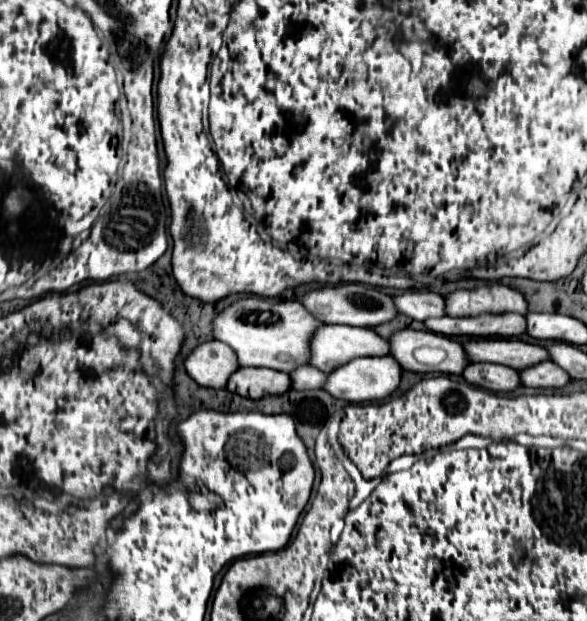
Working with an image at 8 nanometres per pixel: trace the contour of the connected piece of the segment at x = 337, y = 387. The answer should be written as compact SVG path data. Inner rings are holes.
M362 357L354 359L336 371L328 375L328 381L324 385L324 391L328 391L336 399L344 399L350 403L370 403L370 401L382 401L390 397L402 379L402 367L394 357Z

